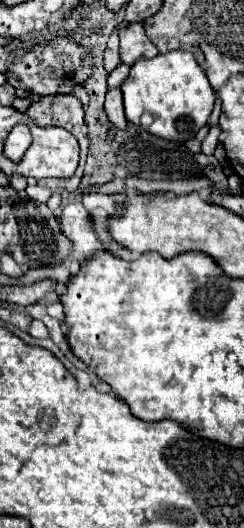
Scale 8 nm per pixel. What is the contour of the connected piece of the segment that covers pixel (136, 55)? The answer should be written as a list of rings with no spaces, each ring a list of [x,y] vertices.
[[[126,24],[120,30],[120,56],[122,62],[132,66],[140,58],[152,58],[158,54],[158,48],[146,36],[142,24]]]

